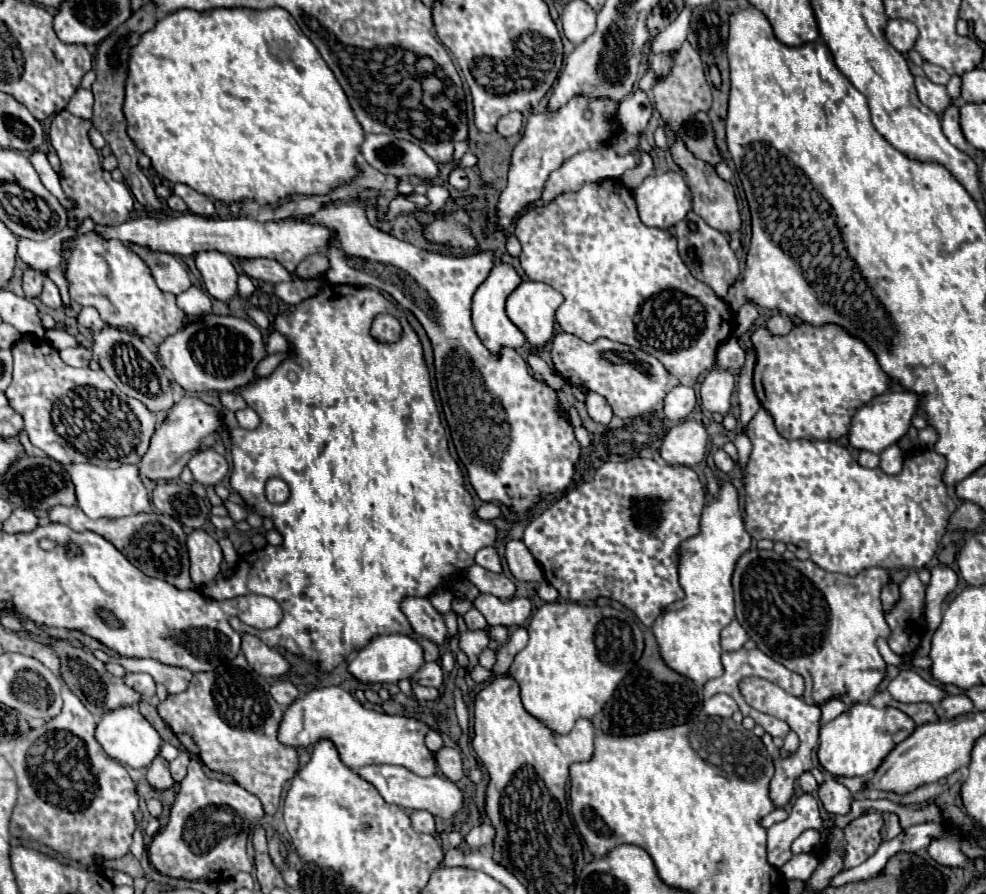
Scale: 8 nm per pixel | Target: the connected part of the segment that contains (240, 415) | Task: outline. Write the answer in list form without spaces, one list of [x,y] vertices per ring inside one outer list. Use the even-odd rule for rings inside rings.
[[[244,408],[244,410],[238,410],[236,412],[236,418],[238,418],[238,424],[244,426],[244,428],[256,428],[260,424],[260,418],[258,414],[252,410],[252,408]]]

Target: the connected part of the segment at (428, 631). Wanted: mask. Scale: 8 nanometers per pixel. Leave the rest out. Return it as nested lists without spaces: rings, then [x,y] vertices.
[[[406,596],[400,602],[400,608],[412,628],[420,634],[430,638],[436,644],[442,644],[446,638],[446,624],[444,618],[434,610],[428,598],[418,598],[418,596]]]

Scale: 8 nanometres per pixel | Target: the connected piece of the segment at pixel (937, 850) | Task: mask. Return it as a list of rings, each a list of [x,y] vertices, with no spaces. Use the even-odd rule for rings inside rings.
[[[952,834],[940,838],[940,840],[932,840],[932,844],[928,846],[928,854],[940,862],[942,866],[964,866],[966,864],[966,856],[960,850],[960,840]]]

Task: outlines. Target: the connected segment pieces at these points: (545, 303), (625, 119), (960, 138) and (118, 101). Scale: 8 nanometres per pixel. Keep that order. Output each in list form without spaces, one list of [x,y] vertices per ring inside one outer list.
[[[524,280],[506,302],[508,318],[524,332],[526,340],[540,348],[554,336],[554,312],[564,296],[544,282]]]
[[[636,86],[636,90],[632,90],[632,94],[620,102],[618,118],[622,122],[624,132],[634,132],[634,134],[644,132],[650,116],[652,116],[652,100],[648,98],[646,92],[642,92]]]
[[[948,106],[946,112],[942,114],[942,130],[944,130],[944,136],[950,140],[950,144],[954,144],[962,152],[968,150],[968,142],[966,142],[962,130],[960,130],[958,108],[956,106]]]
[[[144,4],[128,22],[124,22],[114,34],[110,34],[96,52],[96,82],[92,84],[92,92],[94,92],[94,116],[92,116],[92,124],[94,128],[104,136],[104,140],[108,142],[112,154],[118,158],[118,168],[124,174],[124,182],[128,184],[128,188],[132,190],[132,194],[136,196],[136,200],[152,210],[152,212],[162,212],[162,200],[156,196],[154,192],[154,184],[144,176],[144,172],[138,168],[138,150],[134,146],[134,142],[128,138],[126,134],[126,118],[122,114],[122,102],[124,102],[124,80],[126,80],[126,72],[128,72],[128,52],[130,48],[140,40],[140,36],[144,32],[148,32],[150,28],[154,28],[156,24],[156,8],[152,4]]]

